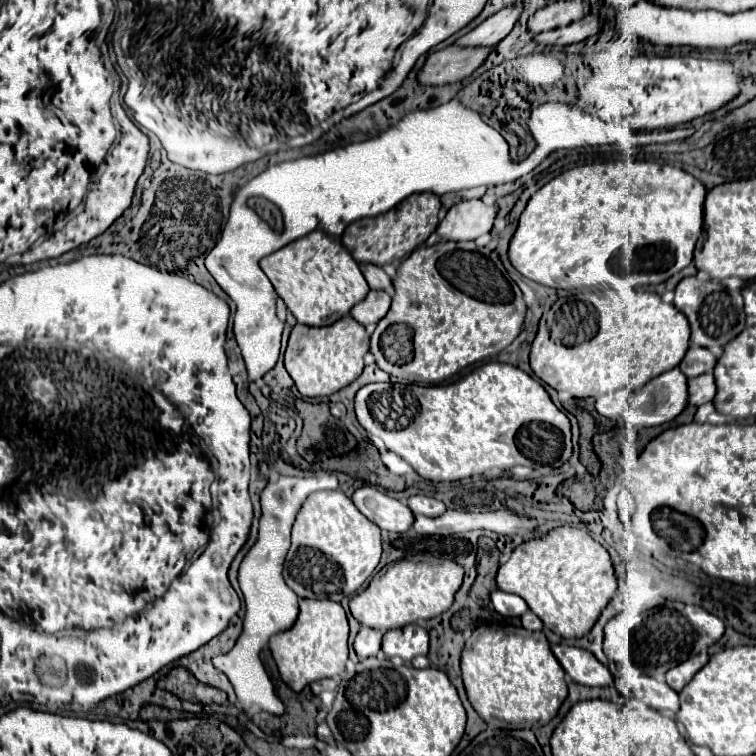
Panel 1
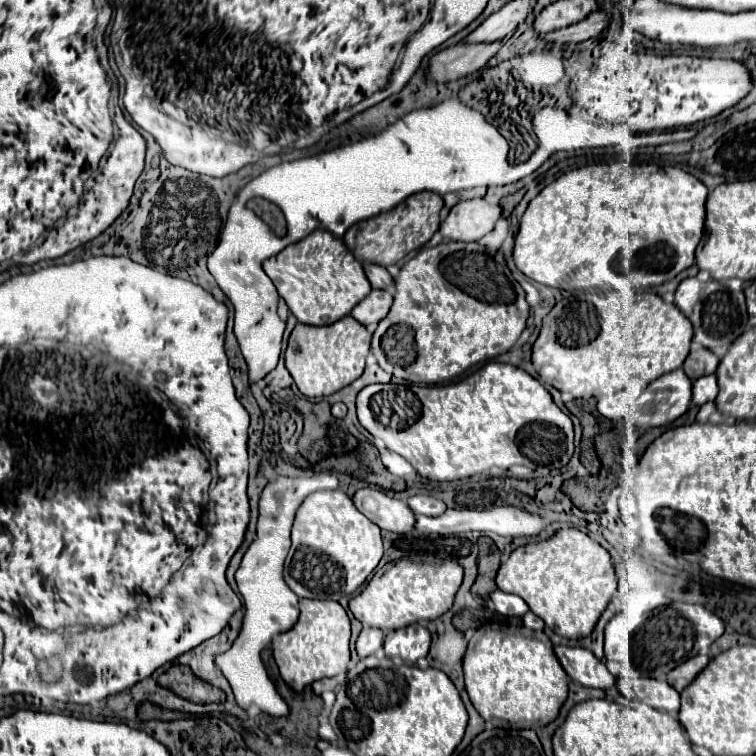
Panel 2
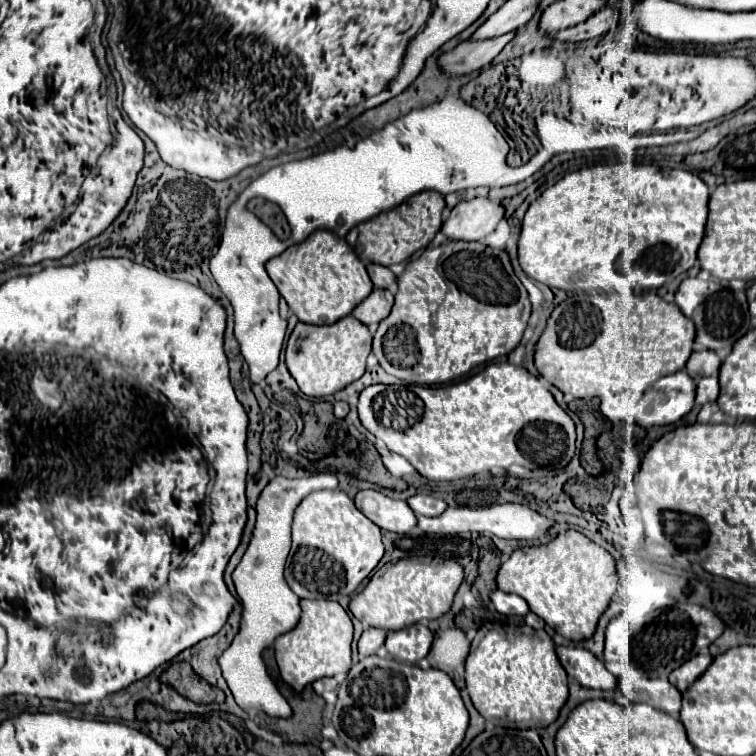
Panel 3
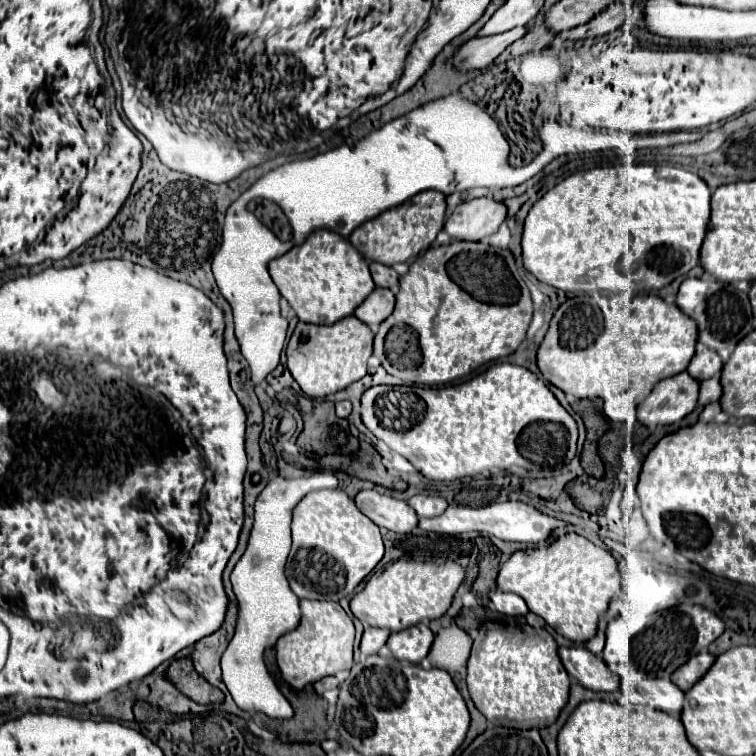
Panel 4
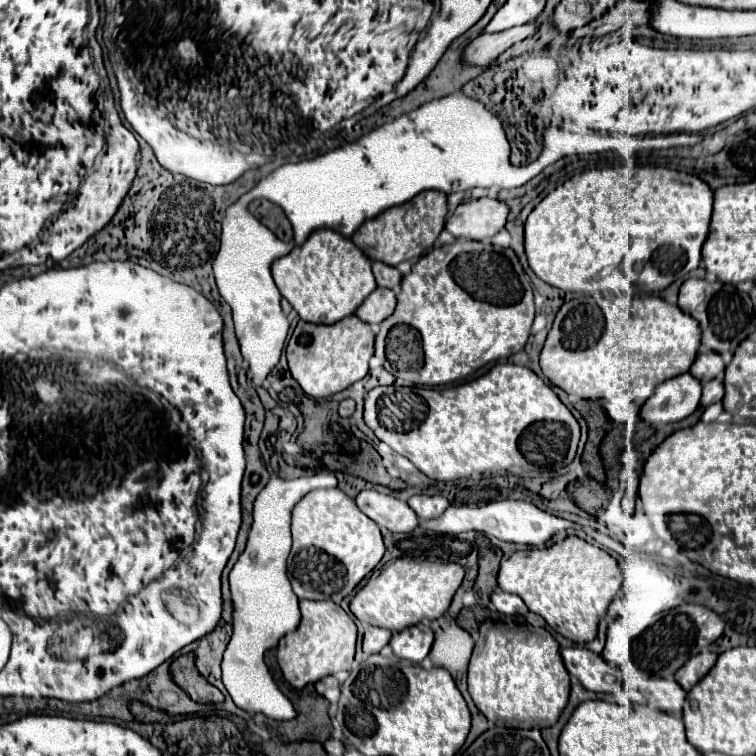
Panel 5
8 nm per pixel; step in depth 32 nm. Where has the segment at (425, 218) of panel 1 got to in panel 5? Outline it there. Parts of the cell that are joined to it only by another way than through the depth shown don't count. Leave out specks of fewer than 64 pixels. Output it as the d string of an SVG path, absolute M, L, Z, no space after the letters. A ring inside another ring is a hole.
M428 190L420 192L406 204L400 204L396 208L388 208L380 216L364 222L352 236L352 242L370 258L380 260L390 266L398 266L404 260L418 260L420 254L436 242L444 228L448 212L448 196L444 192Z

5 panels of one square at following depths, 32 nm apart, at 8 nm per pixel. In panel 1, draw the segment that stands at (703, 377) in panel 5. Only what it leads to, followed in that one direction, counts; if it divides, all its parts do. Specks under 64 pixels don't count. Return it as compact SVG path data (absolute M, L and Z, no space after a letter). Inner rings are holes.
M690 348L684 356L684 360L680 362L680 370L688 378L712 372L714 366L716 366L716 356L712 356L712 352L708 352L708 348Z

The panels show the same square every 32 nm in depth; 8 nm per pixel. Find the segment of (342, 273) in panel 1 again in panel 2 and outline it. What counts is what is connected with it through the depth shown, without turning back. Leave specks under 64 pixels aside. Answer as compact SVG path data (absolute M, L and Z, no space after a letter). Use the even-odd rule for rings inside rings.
M316 230L304 240L284 248L280 254L268 258L264 272L274 282L278 294L286 300L290 312L302 324L324 326L348 316L352 308L362 302L372 286L364 276L362 264L348 252L342 238L334 238L326 230Z

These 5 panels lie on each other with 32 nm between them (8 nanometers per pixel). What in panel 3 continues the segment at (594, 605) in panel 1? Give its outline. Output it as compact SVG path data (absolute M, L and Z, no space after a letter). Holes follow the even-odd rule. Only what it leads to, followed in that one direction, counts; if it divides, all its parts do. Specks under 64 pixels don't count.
M566 530L544 546L516 550L500 566L496 582L500 590L522 596L530 610L554 628L556 634L580 642L596 632L598 618L616 594L620 576L610 552L588 540L584 534Z

